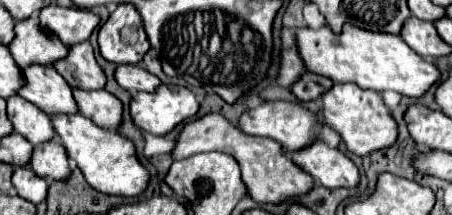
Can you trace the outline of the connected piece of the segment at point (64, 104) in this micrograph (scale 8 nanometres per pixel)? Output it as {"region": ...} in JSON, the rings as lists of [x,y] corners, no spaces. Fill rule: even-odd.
{"region":[[[32,64],[32,68],[24,68],[22,72],[24,72],[24,88],[20,88],[18,96],[36,104],[46,114],[74,114],[74,112],[78,112],[76,102],[72,98],[72,88],[58,72],[54,72],[48,66],[38,66],[38,64]]]}

